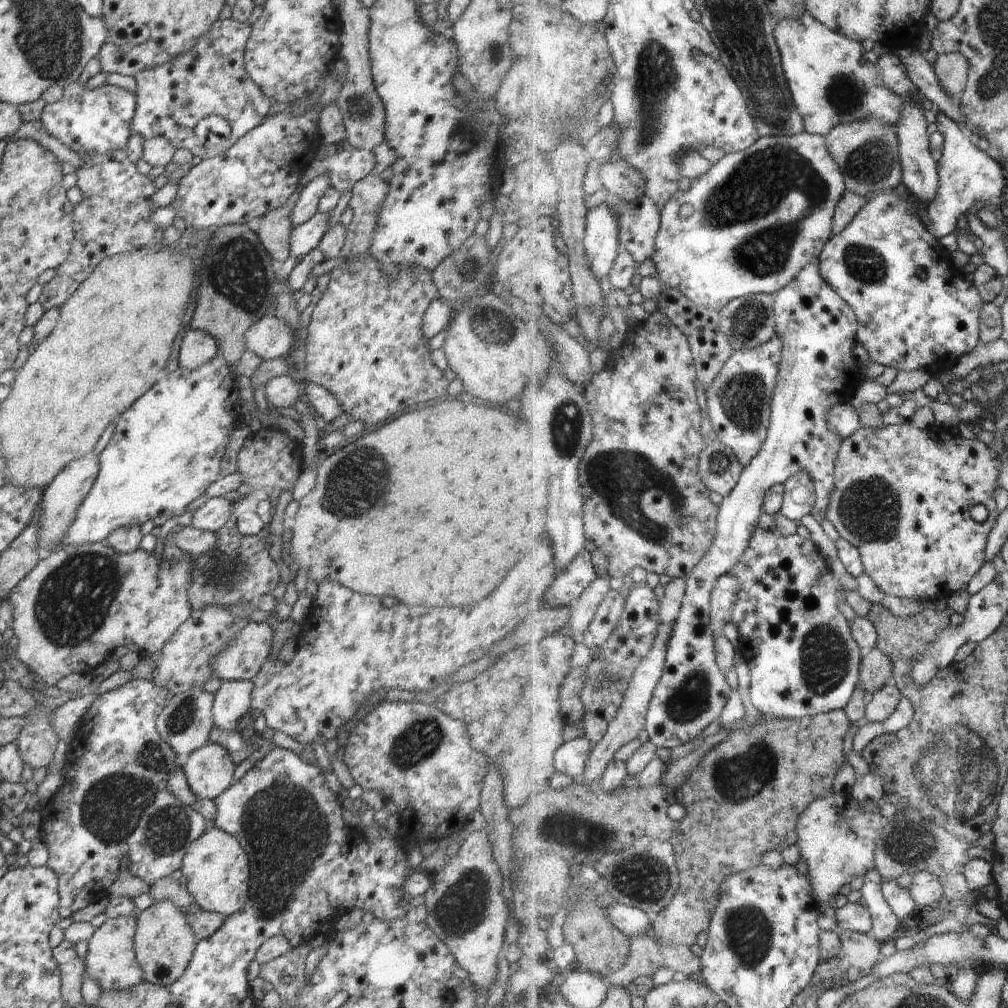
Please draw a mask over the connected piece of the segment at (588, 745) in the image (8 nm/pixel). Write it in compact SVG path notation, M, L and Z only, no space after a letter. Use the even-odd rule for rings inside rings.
M583 736L568 740L558 750L555 765L558 767L562 780L573 780L587 771L595 745L590 738Z

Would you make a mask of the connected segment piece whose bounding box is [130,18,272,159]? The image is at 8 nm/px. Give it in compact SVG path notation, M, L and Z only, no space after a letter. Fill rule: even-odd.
M234 18L218 19L210 25L210 28L202 34L188 52L183 52L170 62L160 66L137 72L133 76L137 84L135 90L136 108L132 117L130 134L138 132L145 140L157 136L166 137L176 150L186 148L192 152L193 156L207 159L229 149L233 144L236 144L239 138L262 124L270 112L272 100L262 94L261 88L254 84L254 81L244 70L243 50L250 33L251 26L248 23L241 23ZM212 115L225 118L231 124L231 135L228 140L225 140L224 146L207 149L196 144L194 127L200 120Z

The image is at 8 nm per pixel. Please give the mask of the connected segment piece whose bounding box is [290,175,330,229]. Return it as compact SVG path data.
M318 175L299 192L299 199L290 215L292 229L304 224L319 212L319 200L328 187L330 186L327 175Z

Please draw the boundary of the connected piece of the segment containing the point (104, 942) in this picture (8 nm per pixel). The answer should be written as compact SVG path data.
M136 916L107 919L104 924L95 929L92 938L88 941L85 972L104 992L123 991L144 981L133 943L136 925Z

